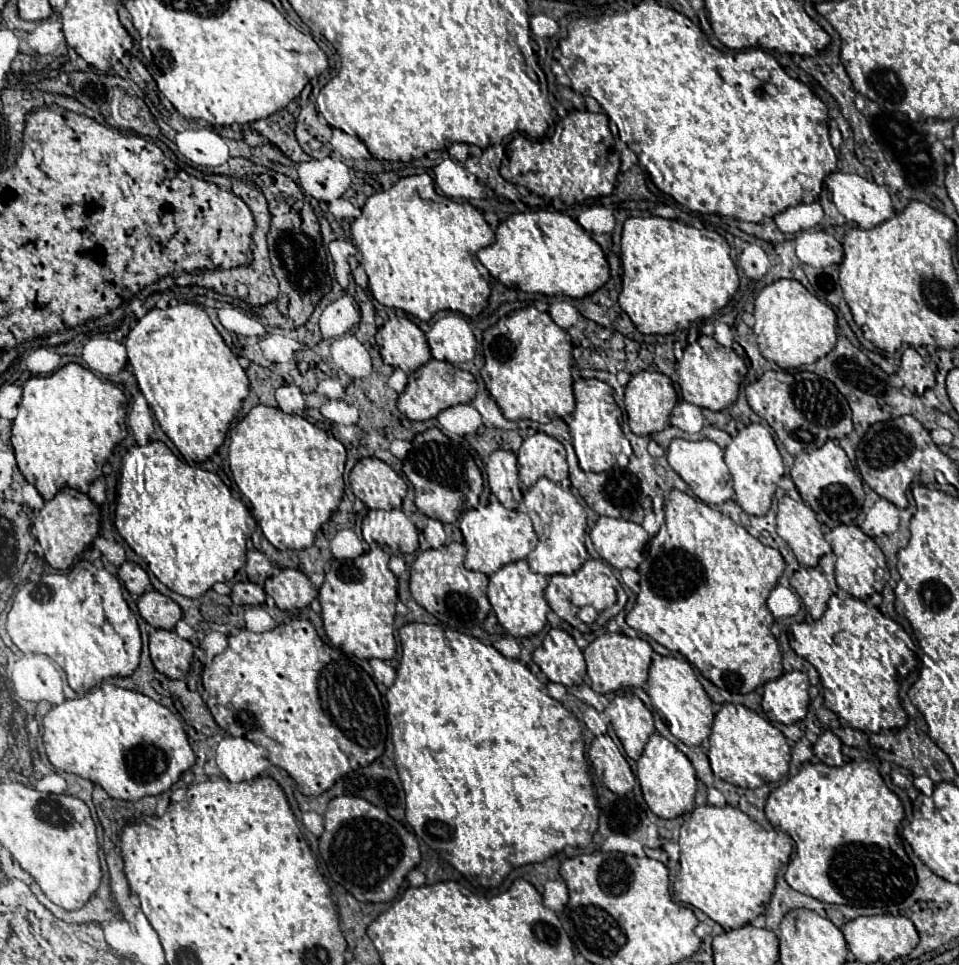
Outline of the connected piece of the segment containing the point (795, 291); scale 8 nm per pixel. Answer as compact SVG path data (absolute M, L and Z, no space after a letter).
M778 279L766 285L754 303L754 335L760 353L782 369L814 363L836 345L836 313L796 279Z

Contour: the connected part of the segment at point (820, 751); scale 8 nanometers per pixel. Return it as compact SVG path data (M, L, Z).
M826 731L818 737L818 741L814 743L814 753L826 765L842 765L844 763L842 741L832 731Z

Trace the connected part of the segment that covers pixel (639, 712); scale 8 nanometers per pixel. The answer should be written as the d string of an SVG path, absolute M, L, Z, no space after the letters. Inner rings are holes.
M616 695L606 707L610 723L628 757L638 759L648 737L654 733L652 713L636 695Z

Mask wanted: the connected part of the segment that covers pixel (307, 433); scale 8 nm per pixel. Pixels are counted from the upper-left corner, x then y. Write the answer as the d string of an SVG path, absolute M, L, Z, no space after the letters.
M256 405L250 409L250 413L232 429L229 434L229 453L228 461L230 465L230 471L234 475L234 481L238 485L238 489L248 497L250 501L250 513L252 517L258 521L264 537L278 549L306 549L306 547L312 547L314 545L314 537L318 533L318 529L332 517L334 511L338 511L338 503L344 495L344 463L346 463L346 449L344 445L334 437L334 435L328 435L324 429L318 429L316 425L312 425L310 421L306 421L304 417L300 415L288 415L276 407L266 407L266 405Z

